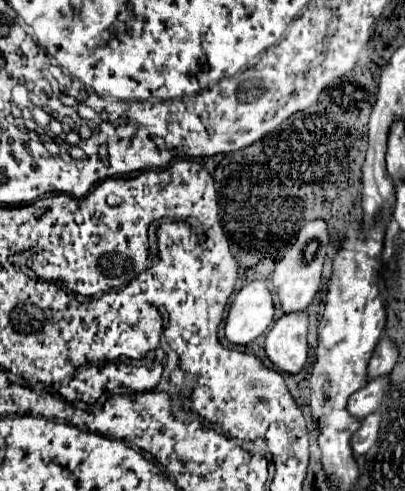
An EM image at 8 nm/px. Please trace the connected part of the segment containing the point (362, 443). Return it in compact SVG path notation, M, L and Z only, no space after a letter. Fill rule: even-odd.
M372 413L370 417L366 417L360 425L360 429L352 435L350 439L350 445L352 445L352 451L356 455L364 455L376 441L378 437L378 429L380 429L380 417L378 413Z

